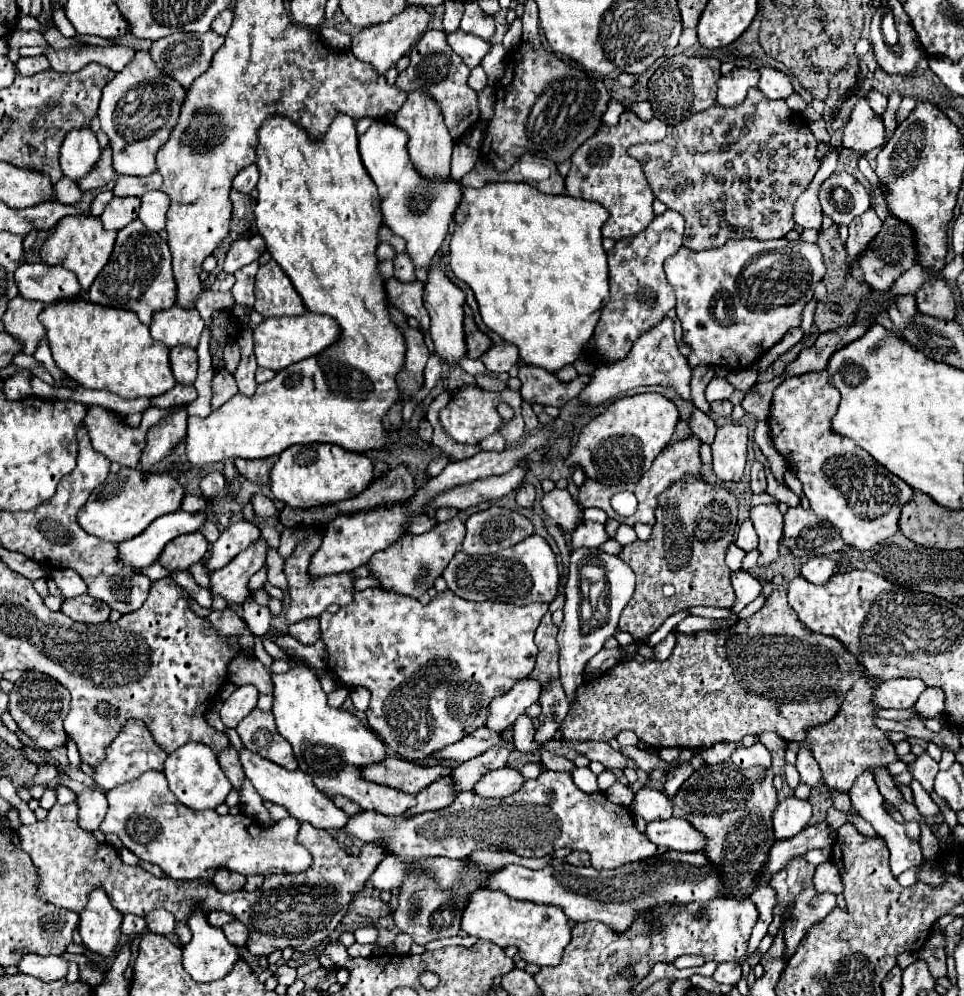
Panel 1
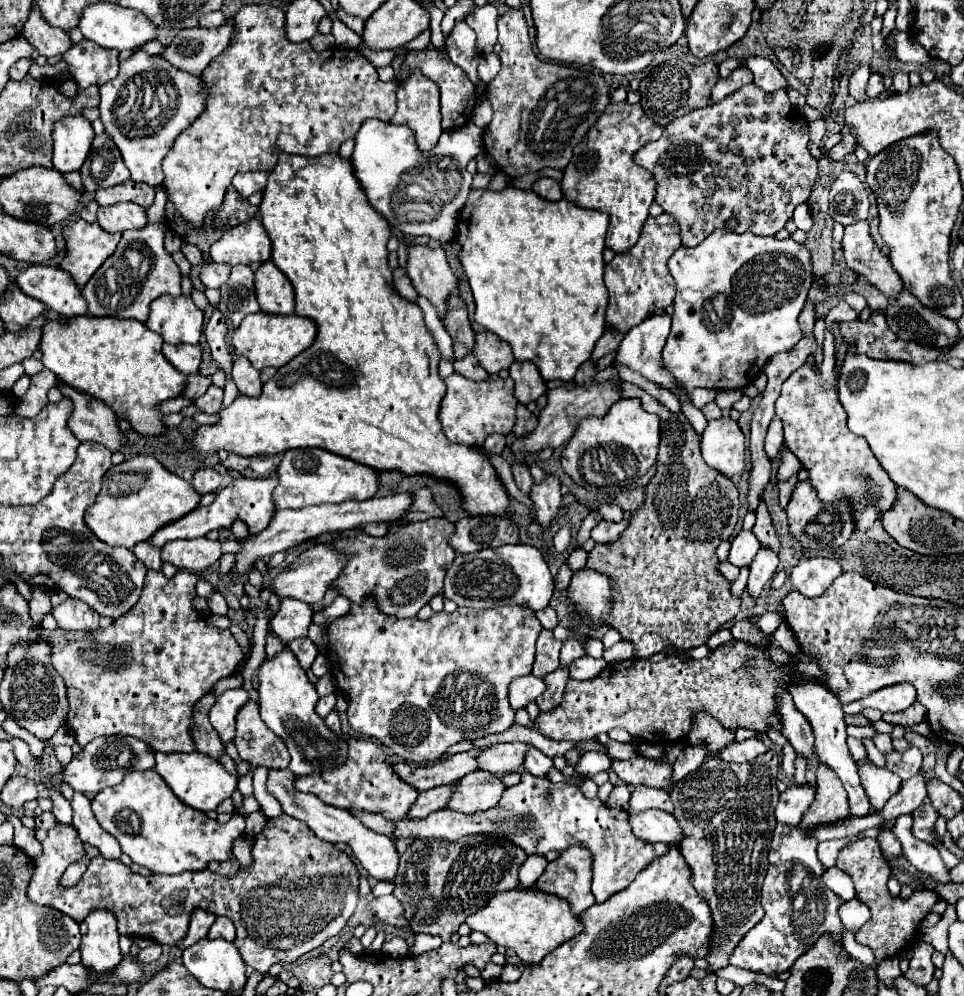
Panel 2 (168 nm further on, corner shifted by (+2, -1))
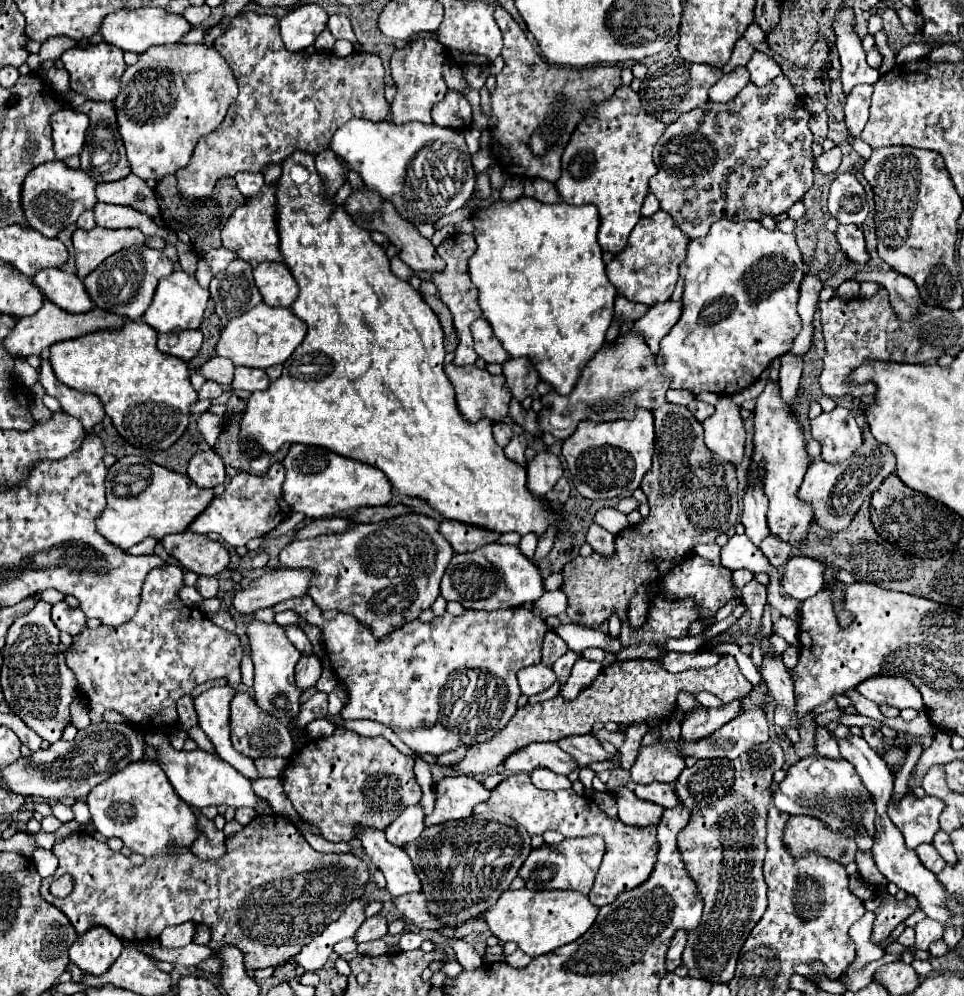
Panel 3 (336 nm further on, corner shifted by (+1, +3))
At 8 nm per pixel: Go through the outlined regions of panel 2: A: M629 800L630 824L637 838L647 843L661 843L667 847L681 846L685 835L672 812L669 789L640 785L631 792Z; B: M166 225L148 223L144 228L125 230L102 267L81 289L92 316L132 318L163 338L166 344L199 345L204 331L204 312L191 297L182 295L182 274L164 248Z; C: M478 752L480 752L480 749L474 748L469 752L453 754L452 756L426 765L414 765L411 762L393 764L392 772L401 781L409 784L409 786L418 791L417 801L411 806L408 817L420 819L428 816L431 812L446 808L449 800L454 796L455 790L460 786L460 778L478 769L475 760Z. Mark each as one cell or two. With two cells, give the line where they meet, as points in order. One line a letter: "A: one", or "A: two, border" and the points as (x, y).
A: two, border (671, 813), (651, 808), (630, 815)
B: two, border (181, 295), (173, 298), (168, 294), (160, 295), (149, 306), (149, 313), (145, 322)
C: two, border (459, 781), (455, 780), (418, 792)

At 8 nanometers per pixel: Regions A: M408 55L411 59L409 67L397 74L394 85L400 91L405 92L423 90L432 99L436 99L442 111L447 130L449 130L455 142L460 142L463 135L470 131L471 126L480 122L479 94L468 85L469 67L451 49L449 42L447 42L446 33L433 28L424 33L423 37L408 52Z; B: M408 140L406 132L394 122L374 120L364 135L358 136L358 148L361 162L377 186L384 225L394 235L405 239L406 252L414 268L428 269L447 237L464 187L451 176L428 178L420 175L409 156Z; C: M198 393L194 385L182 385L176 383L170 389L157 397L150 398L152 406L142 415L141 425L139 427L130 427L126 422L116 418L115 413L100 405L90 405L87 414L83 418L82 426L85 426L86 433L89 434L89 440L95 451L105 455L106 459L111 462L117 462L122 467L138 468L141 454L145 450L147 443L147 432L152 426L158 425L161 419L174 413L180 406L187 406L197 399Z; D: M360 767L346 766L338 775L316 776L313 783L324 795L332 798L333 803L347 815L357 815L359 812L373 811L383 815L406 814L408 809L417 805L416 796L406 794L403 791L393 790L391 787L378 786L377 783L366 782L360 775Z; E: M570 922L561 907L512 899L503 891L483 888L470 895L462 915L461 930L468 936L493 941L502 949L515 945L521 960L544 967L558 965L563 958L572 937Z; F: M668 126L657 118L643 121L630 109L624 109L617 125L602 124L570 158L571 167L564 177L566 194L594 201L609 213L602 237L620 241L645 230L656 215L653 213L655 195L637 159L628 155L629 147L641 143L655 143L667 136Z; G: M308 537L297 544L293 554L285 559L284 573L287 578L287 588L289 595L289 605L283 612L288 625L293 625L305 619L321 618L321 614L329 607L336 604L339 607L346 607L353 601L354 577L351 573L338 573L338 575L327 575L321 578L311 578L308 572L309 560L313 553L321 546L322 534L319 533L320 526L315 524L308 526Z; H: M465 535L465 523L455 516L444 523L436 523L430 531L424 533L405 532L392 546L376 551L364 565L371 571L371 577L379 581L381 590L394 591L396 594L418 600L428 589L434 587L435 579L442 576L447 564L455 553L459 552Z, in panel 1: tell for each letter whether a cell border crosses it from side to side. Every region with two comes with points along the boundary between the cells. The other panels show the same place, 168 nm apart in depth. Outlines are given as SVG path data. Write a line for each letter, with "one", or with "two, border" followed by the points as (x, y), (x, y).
A: one
B: one
C: two, border (151, 406), (164, 408), (176, 405), (178, 407)
D: two, border (331, 797), (336, 794), (346, 796), (364, 809)
E: one
F: one
G: one
H: one

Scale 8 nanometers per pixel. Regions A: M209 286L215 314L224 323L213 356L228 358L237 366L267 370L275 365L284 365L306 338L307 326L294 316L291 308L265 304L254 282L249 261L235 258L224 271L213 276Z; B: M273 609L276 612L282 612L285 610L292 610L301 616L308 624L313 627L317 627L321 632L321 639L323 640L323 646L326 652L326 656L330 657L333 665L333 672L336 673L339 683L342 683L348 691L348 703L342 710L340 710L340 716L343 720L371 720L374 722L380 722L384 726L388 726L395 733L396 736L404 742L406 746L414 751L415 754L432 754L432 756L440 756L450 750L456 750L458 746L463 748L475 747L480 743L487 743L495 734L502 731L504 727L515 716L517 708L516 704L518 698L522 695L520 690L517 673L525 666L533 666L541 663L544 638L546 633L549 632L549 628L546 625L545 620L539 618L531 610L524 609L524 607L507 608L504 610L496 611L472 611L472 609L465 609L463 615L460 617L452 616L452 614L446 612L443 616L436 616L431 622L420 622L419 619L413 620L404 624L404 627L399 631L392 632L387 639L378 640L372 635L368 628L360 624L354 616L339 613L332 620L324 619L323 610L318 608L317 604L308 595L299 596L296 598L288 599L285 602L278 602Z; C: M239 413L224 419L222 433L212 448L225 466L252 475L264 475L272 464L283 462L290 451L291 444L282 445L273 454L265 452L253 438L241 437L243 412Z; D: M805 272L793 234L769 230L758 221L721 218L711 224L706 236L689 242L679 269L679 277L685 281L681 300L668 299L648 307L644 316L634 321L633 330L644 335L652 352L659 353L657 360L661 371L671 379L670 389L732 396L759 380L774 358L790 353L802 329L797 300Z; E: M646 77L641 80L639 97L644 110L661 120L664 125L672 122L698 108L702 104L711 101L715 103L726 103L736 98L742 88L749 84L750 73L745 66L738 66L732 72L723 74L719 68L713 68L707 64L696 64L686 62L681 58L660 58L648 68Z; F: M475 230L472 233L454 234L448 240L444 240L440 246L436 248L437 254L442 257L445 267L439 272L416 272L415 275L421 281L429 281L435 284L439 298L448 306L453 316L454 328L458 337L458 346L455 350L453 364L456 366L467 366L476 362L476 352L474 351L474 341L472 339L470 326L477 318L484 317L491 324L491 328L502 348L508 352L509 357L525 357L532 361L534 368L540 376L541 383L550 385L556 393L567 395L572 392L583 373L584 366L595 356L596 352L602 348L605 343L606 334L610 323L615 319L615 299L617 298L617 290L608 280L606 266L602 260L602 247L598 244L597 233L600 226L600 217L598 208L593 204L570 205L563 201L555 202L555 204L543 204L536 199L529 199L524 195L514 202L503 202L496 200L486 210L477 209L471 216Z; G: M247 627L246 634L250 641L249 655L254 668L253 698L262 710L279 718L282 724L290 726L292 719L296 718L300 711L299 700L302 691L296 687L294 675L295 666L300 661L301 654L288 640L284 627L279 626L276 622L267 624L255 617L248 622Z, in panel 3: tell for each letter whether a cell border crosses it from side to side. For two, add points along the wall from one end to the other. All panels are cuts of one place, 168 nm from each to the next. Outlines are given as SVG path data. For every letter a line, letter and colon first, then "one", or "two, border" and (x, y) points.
A: two, border (262, 301), (241, 315), (232, 317), (224, 324)
B: one
C: one
D: two, border (681, 298), (682, 310), (679, 319), (659, 341), (658, 351)
E: two, border (723, 75), (707, 91), (709, 100)
F: two, border (473, 234), (474, 250), (467, 260), (467, 272), (478, 291), (477, 303), (483, 316)
G: one

